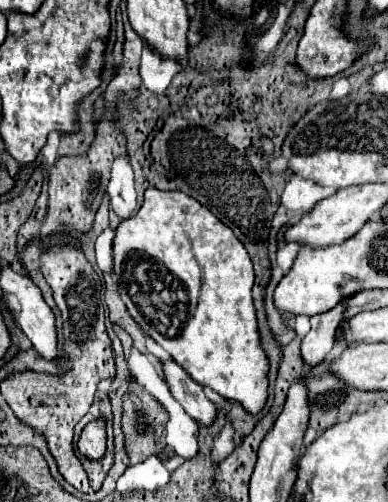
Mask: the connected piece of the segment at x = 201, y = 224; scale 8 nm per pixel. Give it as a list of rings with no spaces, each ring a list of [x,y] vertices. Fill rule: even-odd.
[[[146,189],[144,193],[144,203],[140,207],[140,211],[128,219],[124,219],[118,227],[116,227],[116,237],[114,237],[114,275],[118,277],[118,285],[120,285],[120,293],[126,299],[126,307],[128,313],[132,315],[132,319],[146,331],[146,335],[150,335],[152,339],[156,339],[172,357],[162,361],[162,369],[164,369],[164,379],[168,383],[168,389],[172,393],[172,397],[184,407],[184,411],[198,421],[200,425],[210,425],[216,417],[216,407],[214,403],[204,395],[202,385],[212,387],[216,393],[220,393],[226,399],[234,399],[240,401],[244,405],[244,409],[248,413],[258,413],[268,397],[268,359],[266,353],[260,347],[260,337],[258,337],[258,323],[256,323],[256,311],[252,305],[252,285],[254,285],[254,271],[252,271],[252,261],[248,257],[246,247],[240,243],[240,239],[236,239],[234,231],[224,225],[212,211],[208,211],[206,207],[202,207],[198,201],[194,201],[190,195],[182,193],[182,191],[160,191],[160,189]]]

